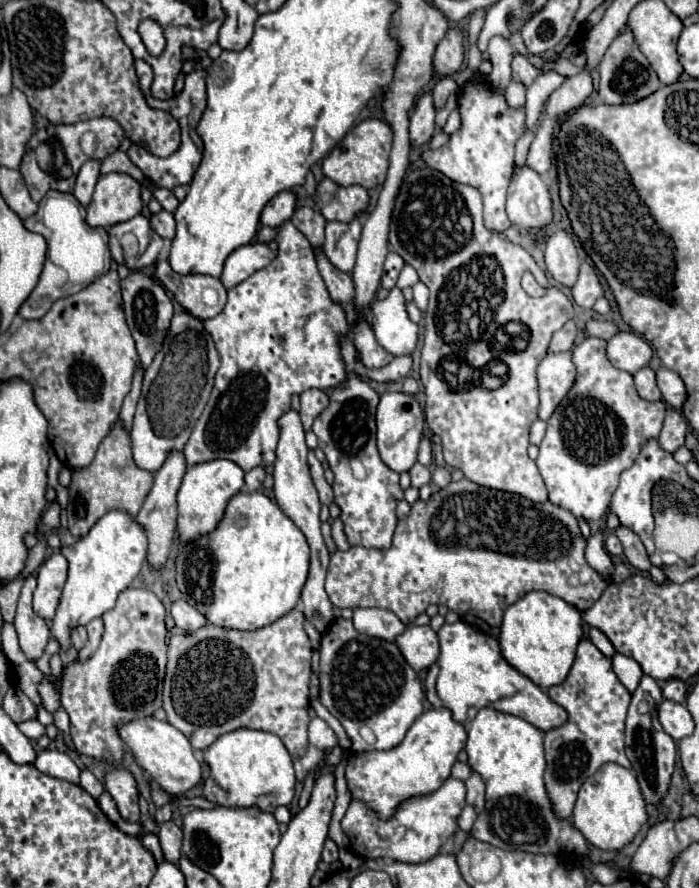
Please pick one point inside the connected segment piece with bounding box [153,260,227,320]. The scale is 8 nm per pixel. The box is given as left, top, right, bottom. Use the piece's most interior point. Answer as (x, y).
(202, 296)

